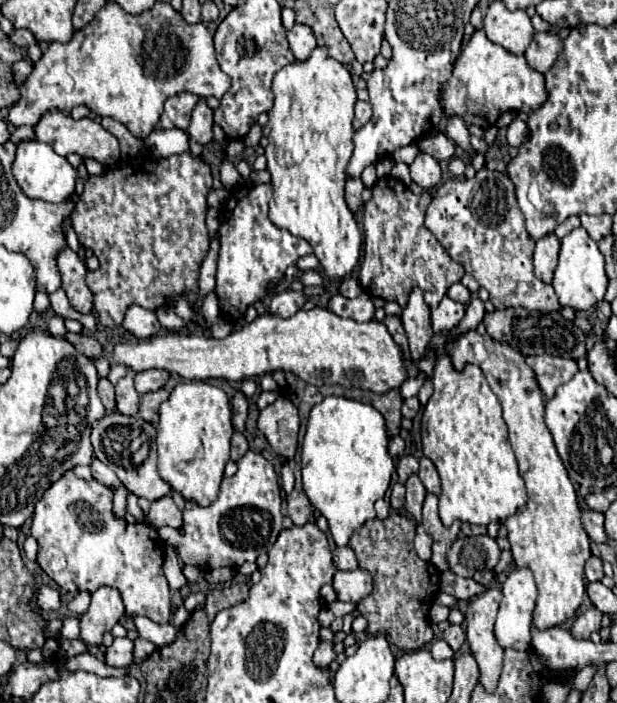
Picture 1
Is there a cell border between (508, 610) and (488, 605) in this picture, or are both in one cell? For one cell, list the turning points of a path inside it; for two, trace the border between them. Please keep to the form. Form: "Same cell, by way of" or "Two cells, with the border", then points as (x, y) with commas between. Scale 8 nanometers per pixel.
Two cells, with the border (500, 585), (502, 599), (494, 624), (494, 632), (499, 645), (504, 648)

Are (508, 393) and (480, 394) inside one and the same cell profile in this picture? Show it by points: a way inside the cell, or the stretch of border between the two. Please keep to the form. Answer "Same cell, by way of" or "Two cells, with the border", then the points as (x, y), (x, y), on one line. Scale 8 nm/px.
Two cells, with the border (479, 367), (485, 374), (489, 387), (491, 387), (499, 401), (501, 401), (503, 419), (505, 421)

